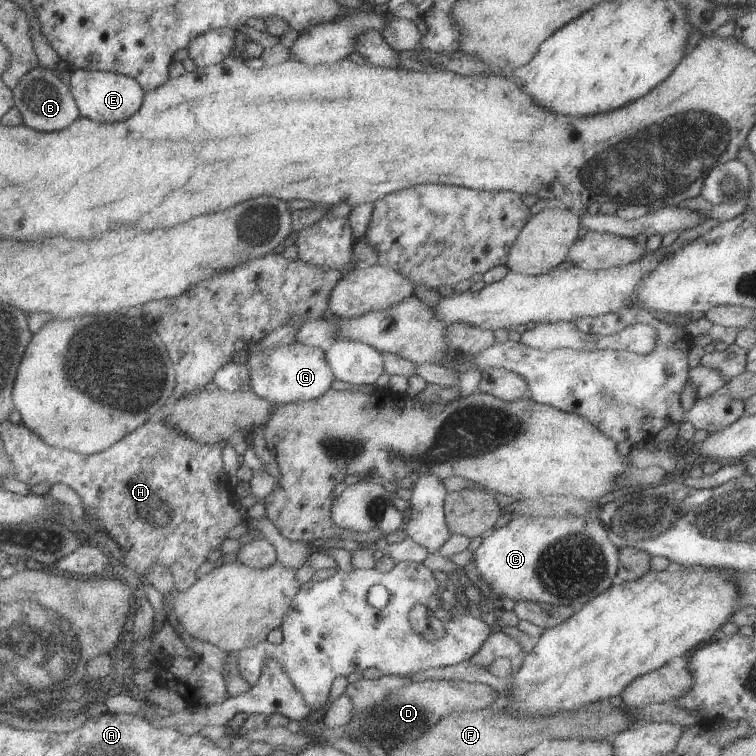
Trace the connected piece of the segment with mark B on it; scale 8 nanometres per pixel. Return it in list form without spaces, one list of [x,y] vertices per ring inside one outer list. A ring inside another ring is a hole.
[[[36,68],[29,72],[22,83],[14,92],[14,106],[23,115],[24,124],[41,130],[41,132],[55,132],[55,130],[65,130],[82,116],[79,105],[74,97],[71,85],[65,84],[63,80],[49,68]]]

